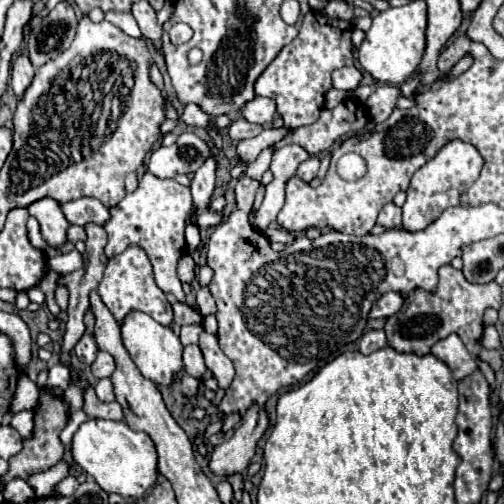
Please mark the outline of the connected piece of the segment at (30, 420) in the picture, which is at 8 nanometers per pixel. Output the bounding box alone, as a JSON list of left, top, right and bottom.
[10,411,34,437]

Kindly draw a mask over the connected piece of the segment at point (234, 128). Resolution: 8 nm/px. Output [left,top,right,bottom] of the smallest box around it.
[228,119,264,141]

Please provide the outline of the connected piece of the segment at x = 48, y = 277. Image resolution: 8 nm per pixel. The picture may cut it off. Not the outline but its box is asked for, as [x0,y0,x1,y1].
[38,265,60,315]

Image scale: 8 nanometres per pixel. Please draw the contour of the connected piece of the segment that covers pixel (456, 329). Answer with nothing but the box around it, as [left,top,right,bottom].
[384,264,502,371]

